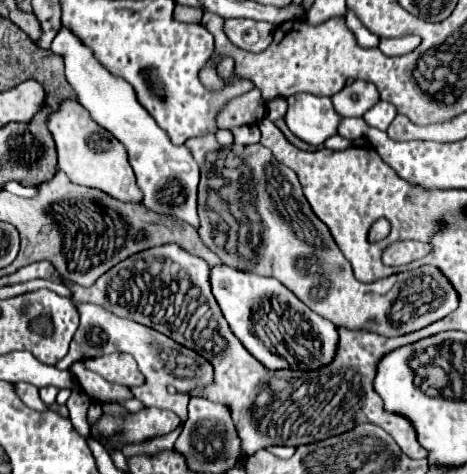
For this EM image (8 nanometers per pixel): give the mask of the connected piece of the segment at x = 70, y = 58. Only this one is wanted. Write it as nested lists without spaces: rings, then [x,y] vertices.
[[[60,28],[50,50],[64,56],[66,78],[78,94],[80,104],[90,112],[92,120],[124,144],[130,166],[136,174],[138,188],[144,194],[142,204],[156,214],[180,218],[182,222],[188,222],[190,226],[198,228],[200,222],[196,212],[196,192],[200,181],[200,169],[188,148],[174,146],[164,134],[164,130],[160,130],[152,116],[140,106],[132,86],[124,78],[110,74],[100,62],[96,62],[94,54],[68,28]]]

